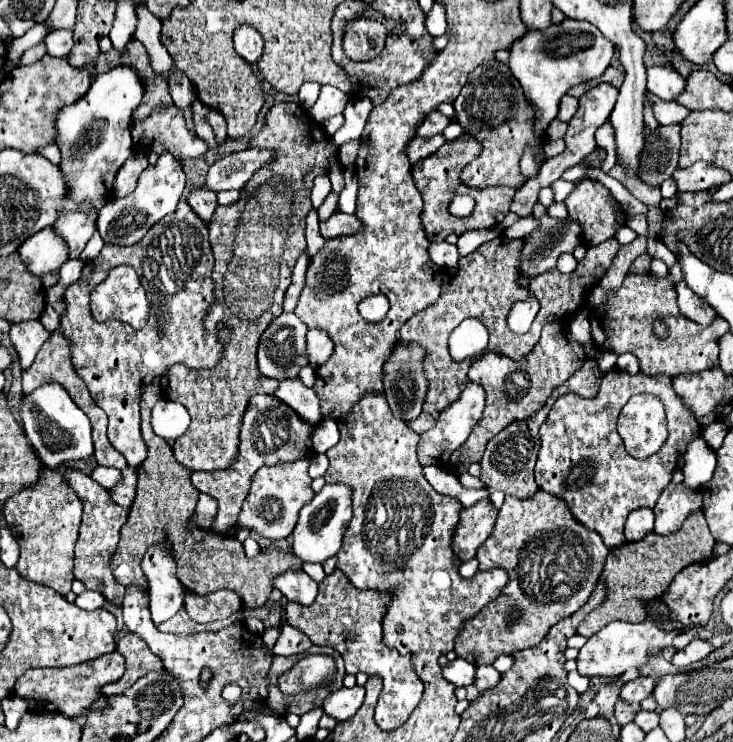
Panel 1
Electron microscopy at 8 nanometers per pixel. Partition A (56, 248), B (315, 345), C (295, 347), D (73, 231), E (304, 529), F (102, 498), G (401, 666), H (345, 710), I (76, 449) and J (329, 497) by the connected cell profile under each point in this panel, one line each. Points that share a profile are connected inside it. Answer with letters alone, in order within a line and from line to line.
A
B
C
D
E J
F
G
H
I

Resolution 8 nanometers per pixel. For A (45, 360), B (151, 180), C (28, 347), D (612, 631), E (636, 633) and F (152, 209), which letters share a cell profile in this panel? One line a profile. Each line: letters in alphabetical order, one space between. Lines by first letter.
A
B F
C
D E

